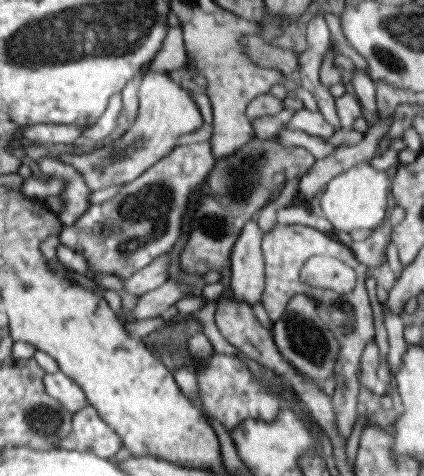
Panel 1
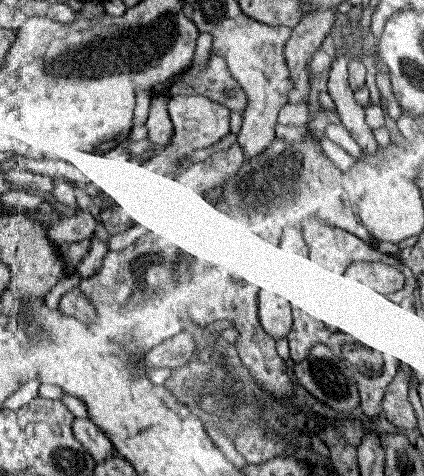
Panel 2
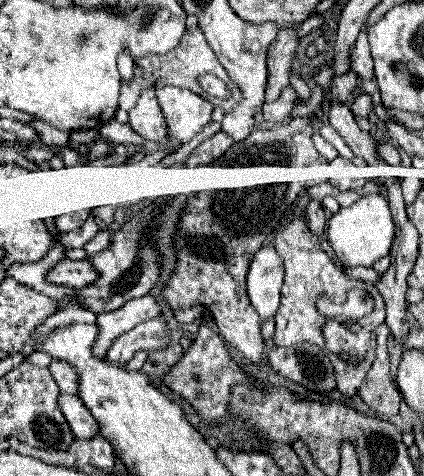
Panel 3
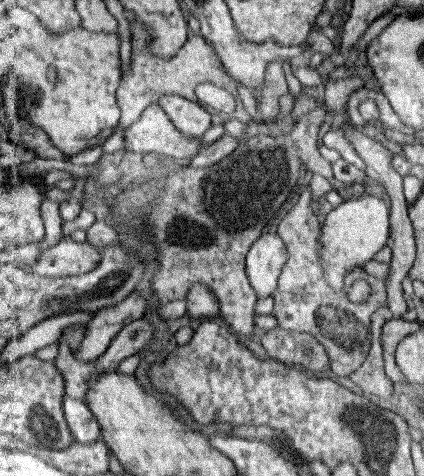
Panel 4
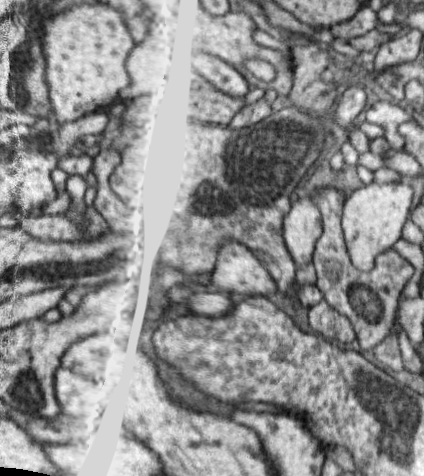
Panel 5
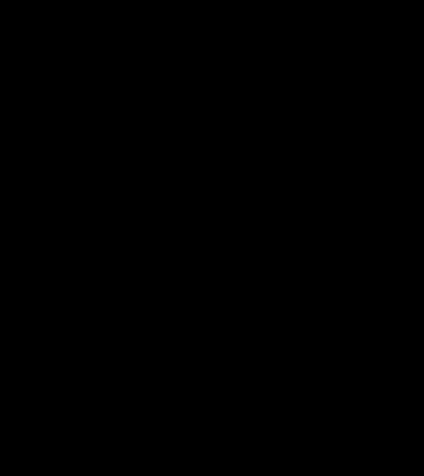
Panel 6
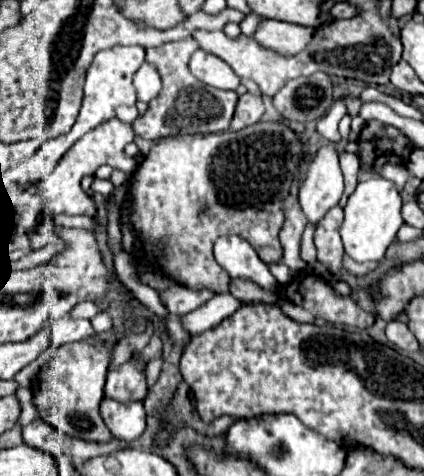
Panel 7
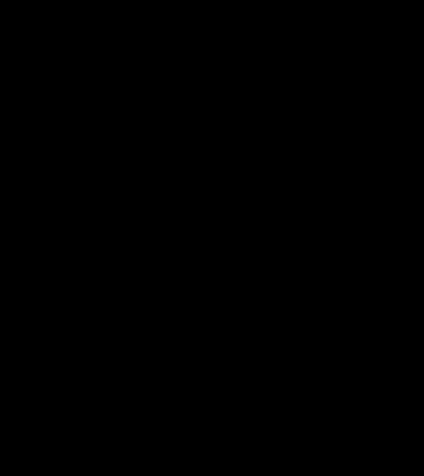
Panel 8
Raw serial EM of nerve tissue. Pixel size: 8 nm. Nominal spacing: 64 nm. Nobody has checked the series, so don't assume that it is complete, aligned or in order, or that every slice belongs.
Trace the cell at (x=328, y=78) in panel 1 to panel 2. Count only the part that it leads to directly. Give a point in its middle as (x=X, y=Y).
(x=357, y=70)

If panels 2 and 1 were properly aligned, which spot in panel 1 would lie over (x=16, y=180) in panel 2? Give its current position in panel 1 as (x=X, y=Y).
(x=0, y=144)

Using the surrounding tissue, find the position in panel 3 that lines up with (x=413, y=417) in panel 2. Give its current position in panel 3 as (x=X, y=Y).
(x=394, y=407)

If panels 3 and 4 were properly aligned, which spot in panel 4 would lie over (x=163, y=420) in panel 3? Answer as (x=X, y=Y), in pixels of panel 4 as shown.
(x=162, y=415)

